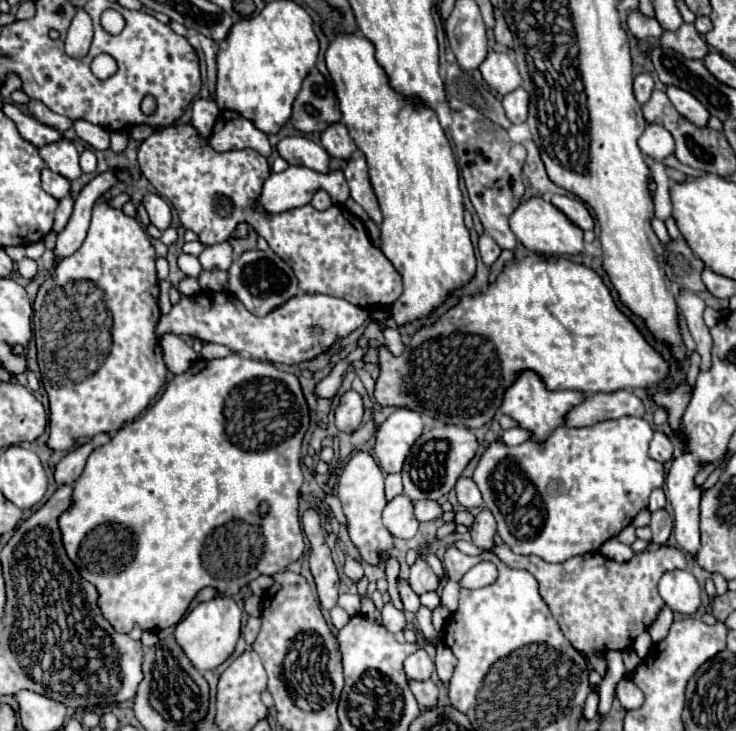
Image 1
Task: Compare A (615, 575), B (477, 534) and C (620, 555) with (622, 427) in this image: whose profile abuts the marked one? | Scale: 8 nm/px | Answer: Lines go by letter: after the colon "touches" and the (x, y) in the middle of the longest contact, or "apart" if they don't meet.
A: touches (540, 556)
B: touches (493, 517)
C: touches (606, 542)

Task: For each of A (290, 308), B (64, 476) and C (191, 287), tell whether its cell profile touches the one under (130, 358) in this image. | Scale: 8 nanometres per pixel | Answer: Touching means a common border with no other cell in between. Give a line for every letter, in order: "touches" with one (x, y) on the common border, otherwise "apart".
A: touches (155, 328)
B: touches (98, 434)
C: apart

